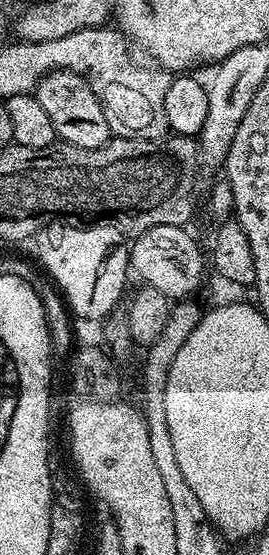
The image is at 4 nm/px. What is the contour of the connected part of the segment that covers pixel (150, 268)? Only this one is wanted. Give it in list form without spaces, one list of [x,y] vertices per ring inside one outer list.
[[[153,226],[153,230],[145,230],[140,236],[134,237],[130,245],[131,268],[143,279],[142,283],[148,288],[161,290],[167,299],[172,302],[182,301],[184,298],[191,298],[199,288],[203,280],[203,260],[205,264],[205,252],[195,245],[193,237],[187,233],[188,229],[183,226]]]

